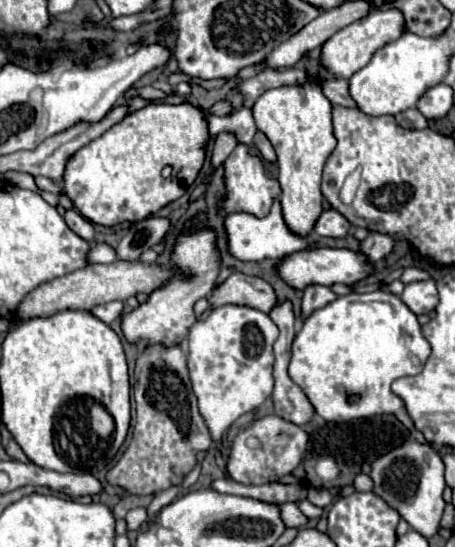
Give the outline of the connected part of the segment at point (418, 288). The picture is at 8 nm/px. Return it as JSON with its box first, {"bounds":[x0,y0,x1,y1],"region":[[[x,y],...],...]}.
{"bounds":[401,280,439,316],"region":[[[423,280],[423,282],[413,282],[407,284],[401,300],[411,308],[411,312],[415,312],[417,316],[421,314],[429,314],[431,310],[435,310],[439,298],[437,298],[437,288],[433,280]]]}

